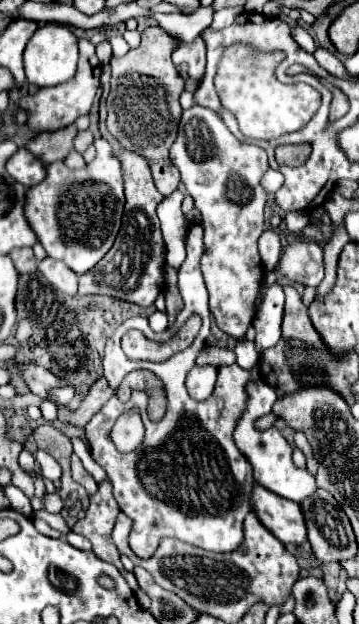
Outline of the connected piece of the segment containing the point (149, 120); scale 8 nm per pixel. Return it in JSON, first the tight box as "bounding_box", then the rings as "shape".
{"bounding_box":[107,26,183,196],"shape":[[[161,26],[145,28],[141,44],[135,50],[129,50],[123,58],[111,58],[113,76],[107,98],[107,130],[123,148],[147,158],[155,186],[163,196],[169,196],[179,188],[179,170],[169,160],[169,148],[175,142],[181,118],[179,94],[183,92],[183,78],[177,70],[171,70],[169,64],[169,54],[175,46],[177,38]]]}

